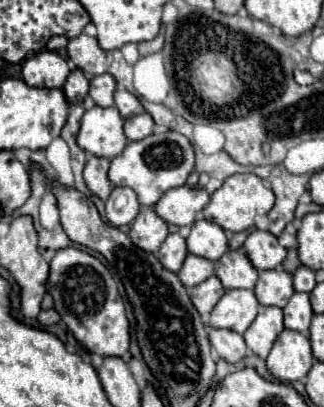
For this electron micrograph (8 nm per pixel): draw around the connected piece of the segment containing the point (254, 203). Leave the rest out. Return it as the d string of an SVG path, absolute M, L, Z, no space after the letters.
M245 173L245 175L231 175L229 179L223 181L223 185L211 195L209 203L203 207L203 215L207 221L217 223L221 229L231 231L231 233L239 233L245 229L251 229L255 225L255 219L259 215L269 213L269 209L275 203L275 195L273 191L265 185L265 181L253 173Z

